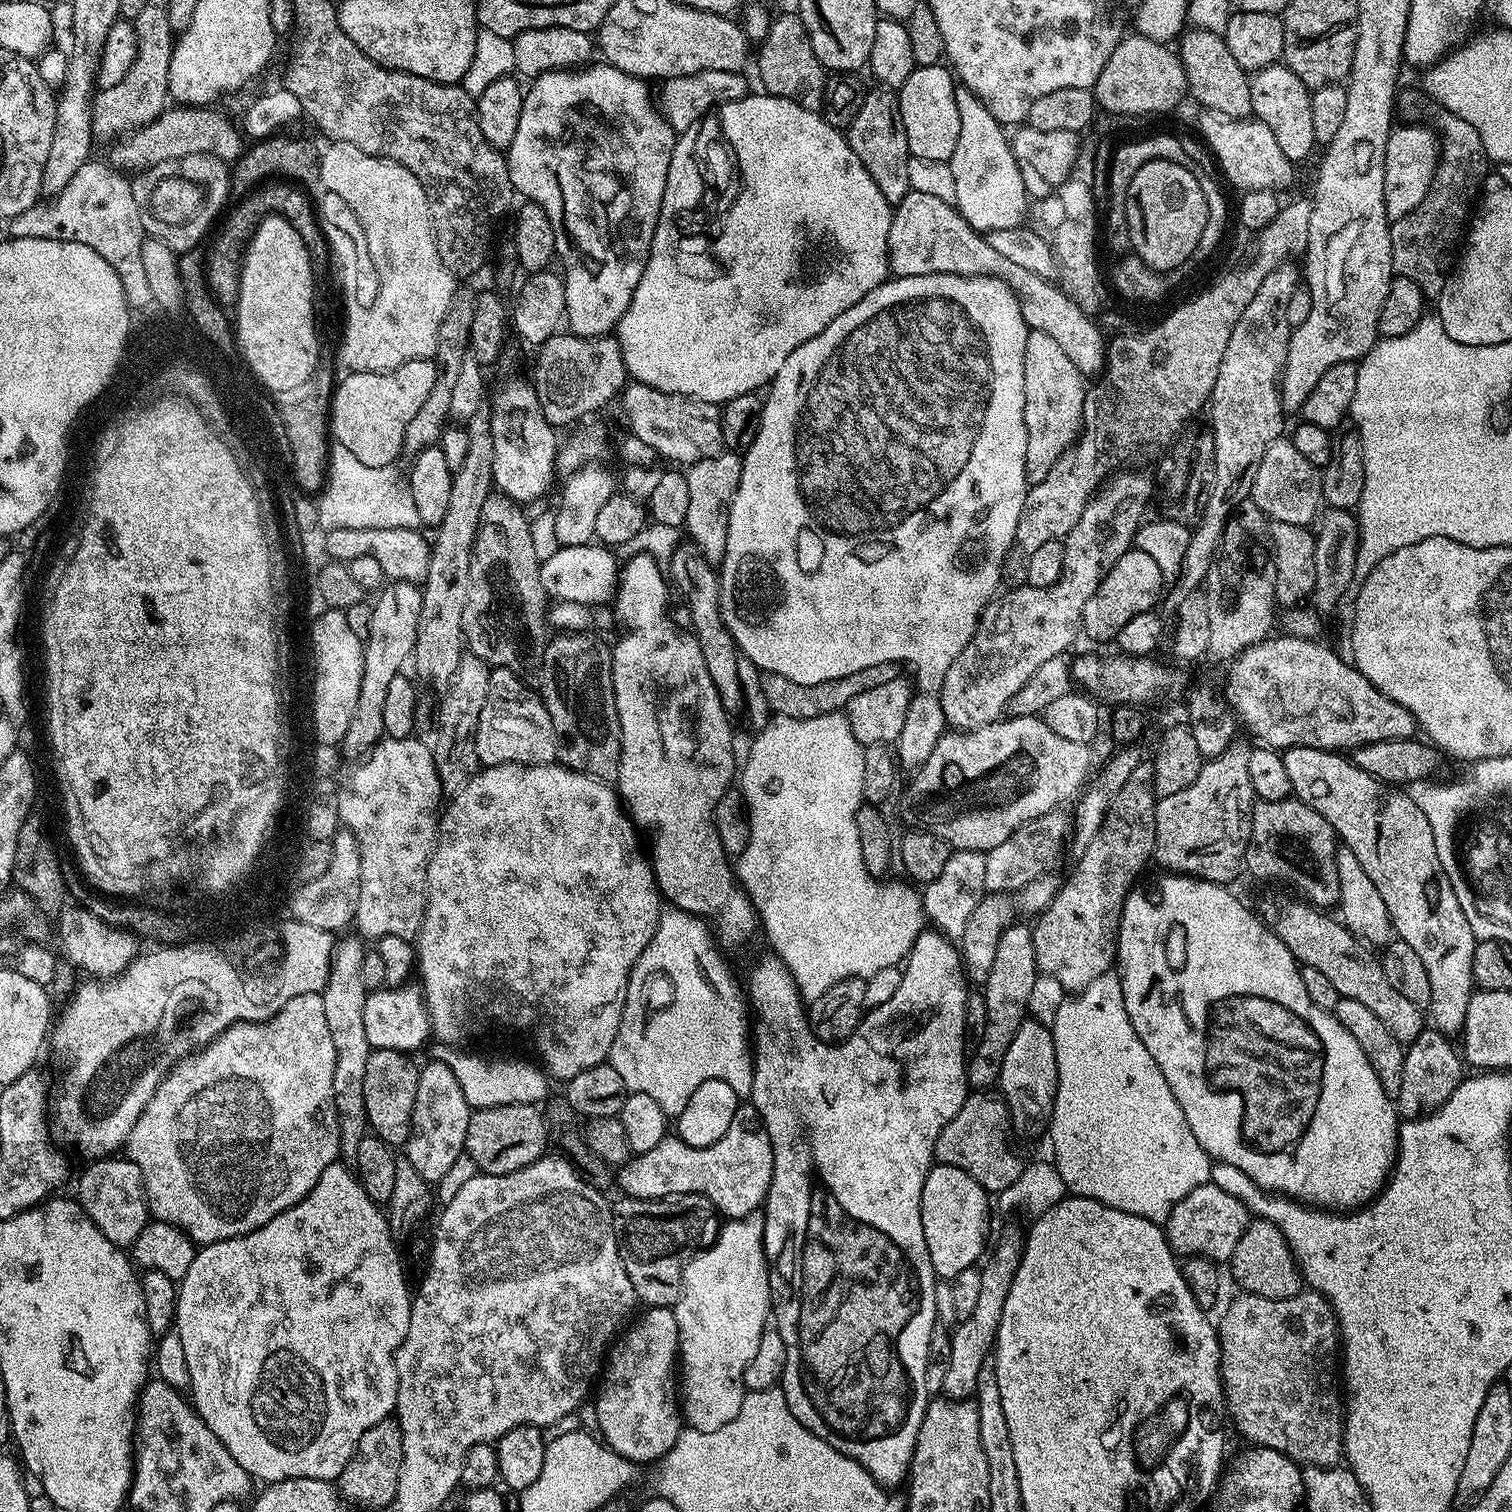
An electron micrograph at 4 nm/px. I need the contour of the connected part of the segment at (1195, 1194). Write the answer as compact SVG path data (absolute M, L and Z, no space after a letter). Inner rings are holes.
M1209 1182L1198 1186L1198 1190L1190 1190L1190 1194L1186 1194L1186 1198L1174 1206L1163 1230L1177 1257L1205 1256L1217 1262L1228 1262L1234 1254L1234 1246L1238 1246L1238 1238L1242 1238L1249 1223L1247 1206L1238 1202L1238 1198L1226 1194L1226 1190L1218 1190L1218 1186Z

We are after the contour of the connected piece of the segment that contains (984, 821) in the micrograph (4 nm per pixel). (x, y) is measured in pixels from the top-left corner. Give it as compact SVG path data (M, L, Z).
M1008 716L981 728L948 730L941 736L934 754L930 754L930 758L926 758L923 768L909 779L912 781L909 782L908 789L904 792L904 820L913 829L933 832L953 849L974 850L986 854L994 846L1002 846L1002 842L1006 842L1010 838L1010 834L1014 834L1014 830L1026 826L1026 822L1042 818L1042 814L1057 811L1072 795L1075 797L1085 787L1086 781L1093 771L1092 760L1094 761L1094 752L1089 745L1082 742L1069 742L1068 739L1054 734L1054 730L1050 730L1050 726L1046 726L1046 722L1040 716Z

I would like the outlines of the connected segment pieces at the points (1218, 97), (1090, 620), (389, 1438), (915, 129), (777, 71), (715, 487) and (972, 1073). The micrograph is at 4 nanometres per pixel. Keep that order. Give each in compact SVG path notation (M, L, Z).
M1193 27L1179 37L1179 44L1178 55L1186 70L1191 99L1196 99L1201 104L1201 109L1218 112L1234 120L1251 117L1252 82L1249 73L1242 66L1238 66L1238 61L1234 59L1234 54L1230 54L1230 46L1226 46L1223 35Z
M1135 546L1129 548L1126 554L1122 554L1122 558L1118 558L1118 562L1114 562L1114 566L1110 566L1110 574L1102 578L1098 590L1094 590L1090 602L1086 602L1083 635L1088 635L1092 640L1115 641L1118 630L1122 630L1130 618L1153 611L1161 603L1165 588L1166 581L1162 570L1158 570L1158 562L1154 562L1150 554L1142 554L1142 550Z
M389 1418L370 1426L358 1442L350 1462L338 1477L340 1495L353 1506L387 1509L398 1490L398 1478L402 1470L402 1430L400 1423Z
M938 63L916 67L899 88L902 126L906 126L909 157L946 162L954 154L954 146L958 146L958 130L962 130L962 122L958 122L957 87L951 67Z
M799 11L784 12L780 17L777 15L766 38L759 41L758 48L760 80L764 83L763 91L767 95L793 100L811 112L823 109L826 69L814 54L814 46L810 46L810 34L806 34Z
M721 451L716 456L700 459L685 471L689 487L689 508L684 530L689 541L698 546L704 559L718 566L725 556L725 539L728 536L728 501L737 490L743 459L739 453Z
M1014 922L1002 934L998 942L998 954L994 954L994 966L990 966L990 974L984 979L982 993L988 1011L988 1025L980 1044L975 1045L973 1054L967 1061L968 1082L973 1089L988 1090L999 1081L1002 1070L1002 1058L1006 1058L1006 1049L1014 1042L1014 1034L1018 1034L1018 1026L1026 1019L1030 990L1034 990L1034 982L1038 975L1032 928L1029 925Z

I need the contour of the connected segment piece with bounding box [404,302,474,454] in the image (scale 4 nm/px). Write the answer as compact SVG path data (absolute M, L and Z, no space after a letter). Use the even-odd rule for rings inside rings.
M454 302L446 310L446 318L442 318L442 326L438 326L438 346L434 363L436 365L436 381L430 390L426 402L414 414L410 426L406 426L406 438L404 439L404 452L415 454L423 448L431 448L439 441L446 425L450 420L450 401L458 374L462 371L462 362L468 352L470 342L470 321L474 318L471 303Z

